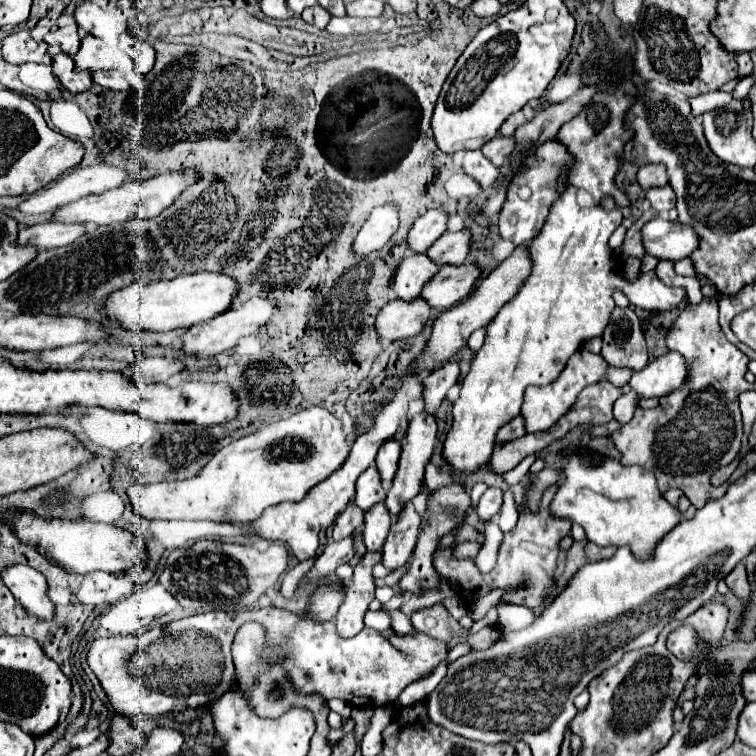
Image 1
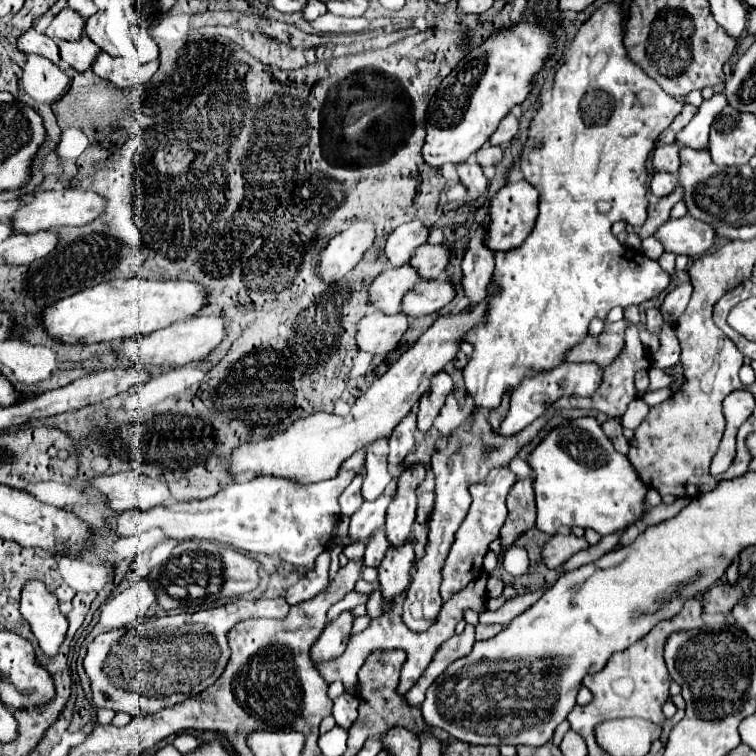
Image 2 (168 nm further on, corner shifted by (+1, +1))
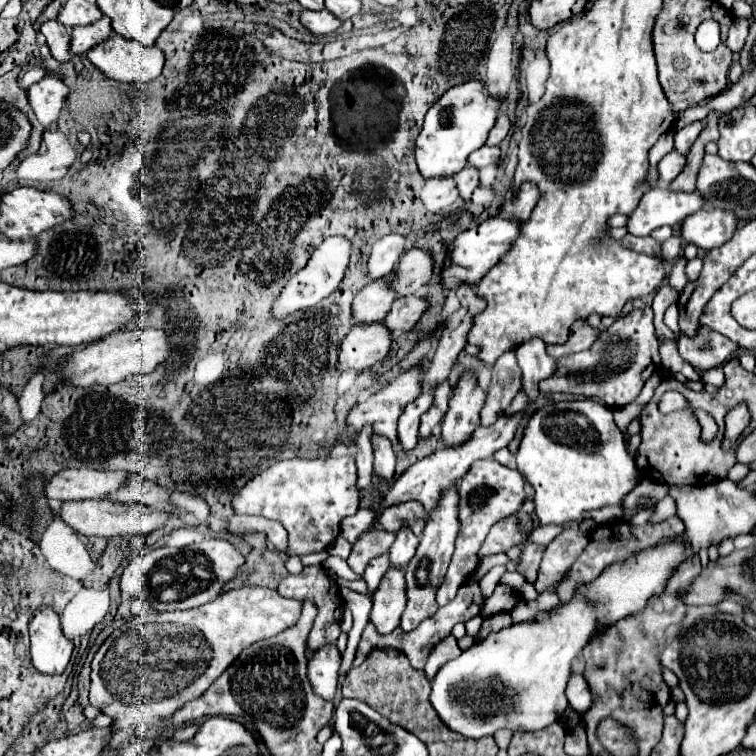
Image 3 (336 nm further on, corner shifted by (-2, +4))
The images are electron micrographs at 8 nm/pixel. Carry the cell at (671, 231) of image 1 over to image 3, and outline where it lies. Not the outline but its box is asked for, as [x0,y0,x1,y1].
[682,208,738,252]

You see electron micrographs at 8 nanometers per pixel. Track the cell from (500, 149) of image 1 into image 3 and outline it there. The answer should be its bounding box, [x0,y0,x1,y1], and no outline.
[468,146,501,168]

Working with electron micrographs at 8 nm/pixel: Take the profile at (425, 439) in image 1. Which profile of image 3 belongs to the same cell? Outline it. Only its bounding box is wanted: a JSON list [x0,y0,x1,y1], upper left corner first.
[388,528,418,568]

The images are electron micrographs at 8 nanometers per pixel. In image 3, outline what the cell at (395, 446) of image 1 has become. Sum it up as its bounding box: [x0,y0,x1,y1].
[398,392,432,450]

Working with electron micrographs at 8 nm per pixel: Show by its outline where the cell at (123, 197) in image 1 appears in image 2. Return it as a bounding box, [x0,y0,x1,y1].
[13,189,107,233]

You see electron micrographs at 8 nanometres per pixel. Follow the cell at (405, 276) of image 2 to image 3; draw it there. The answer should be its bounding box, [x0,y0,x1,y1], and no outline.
[352,276,396,324]

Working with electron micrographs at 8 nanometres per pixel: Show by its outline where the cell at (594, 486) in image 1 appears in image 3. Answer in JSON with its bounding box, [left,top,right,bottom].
[516,398,638,526]

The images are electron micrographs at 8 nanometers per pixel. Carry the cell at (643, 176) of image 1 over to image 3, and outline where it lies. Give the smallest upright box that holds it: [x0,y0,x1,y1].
[674,120,704,154]

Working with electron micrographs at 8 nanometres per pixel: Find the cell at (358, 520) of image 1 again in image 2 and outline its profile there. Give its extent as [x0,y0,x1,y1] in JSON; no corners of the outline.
[339,475,363,517]

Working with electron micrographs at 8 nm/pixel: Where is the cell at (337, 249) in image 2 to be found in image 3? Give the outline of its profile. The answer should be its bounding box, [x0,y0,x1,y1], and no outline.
[272,236,350,320]

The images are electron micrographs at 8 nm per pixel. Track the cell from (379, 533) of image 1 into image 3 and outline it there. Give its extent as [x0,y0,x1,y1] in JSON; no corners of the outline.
[364,554,390,594]

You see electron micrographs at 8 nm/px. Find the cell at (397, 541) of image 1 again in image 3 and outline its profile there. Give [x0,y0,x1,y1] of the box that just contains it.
[370,568,404,634]

